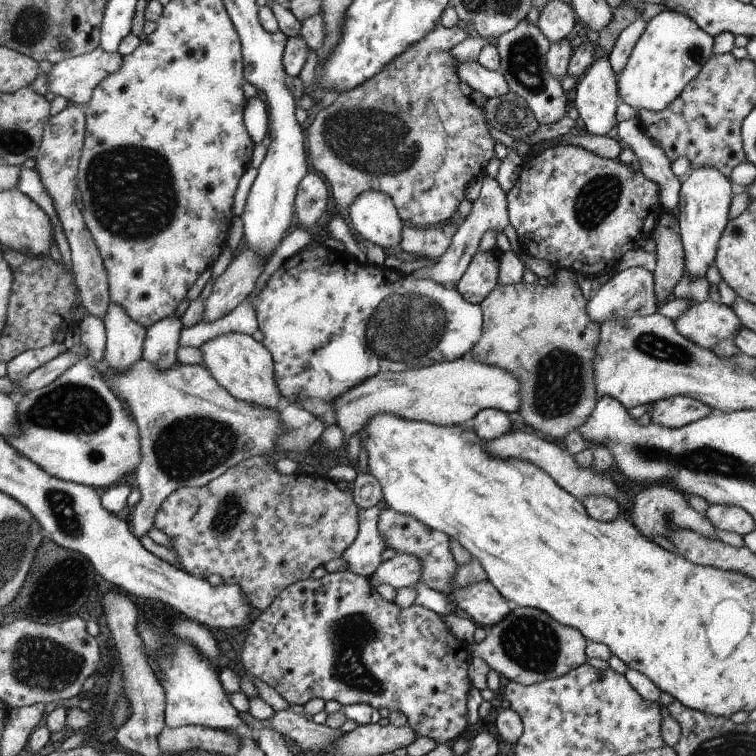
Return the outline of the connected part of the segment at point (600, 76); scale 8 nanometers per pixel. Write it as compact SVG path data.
M609 54L592 61L575 89L574 104L586 130L606 136L617 124L616 111L620 98L617 74L609 61Z

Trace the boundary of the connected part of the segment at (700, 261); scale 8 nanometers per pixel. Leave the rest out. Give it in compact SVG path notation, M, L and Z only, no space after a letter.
M712 167L692 169L688 178L681 178L678 232L685 254L683 276L686 279L702 279L707 282L706 274L710 266L715 266L719 240L728 222L732 189L728 176Z

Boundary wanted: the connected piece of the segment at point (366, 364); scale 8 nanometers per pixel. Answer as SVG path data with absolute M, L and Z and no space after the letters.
M321 242L310 243L287 258L282 265L268 278L261 291L251 300L256 313L259 330L263 336L263 343L273 355L274 376L281 394L290 404L296 404L301 409L316 415L326 426L336 423L333 411L333 400L349 388L360 384L363 380L381 372L413 371L417 368L429 367L442 361L453 361L468 356L481 339L483 327L483 312L481 304L472 304L458 292L455 286L445 287L435 280L426 277L415 277L411 273L402 273L385 265L373 263L359 263L345 251L330 249Z

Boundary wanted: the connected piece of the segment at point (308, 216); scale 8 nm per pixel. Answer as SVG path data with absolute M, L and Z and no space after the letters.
M306 175L297 192L296 208L299 222L304 224L305 230L312 230L312 226L328 206L328 190L319 175Z

